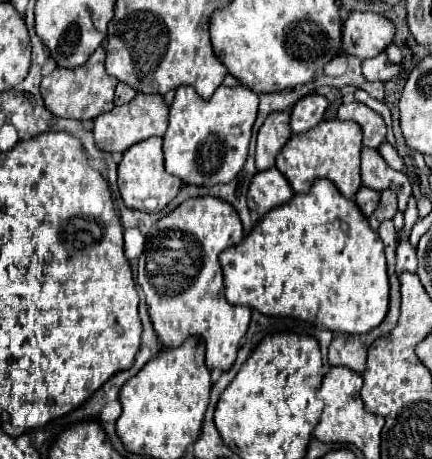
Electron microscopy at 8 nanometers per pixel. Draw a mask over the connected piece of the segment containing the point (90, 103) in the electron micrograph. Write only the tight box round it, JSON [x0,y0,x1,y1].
[41,46,119,120]

